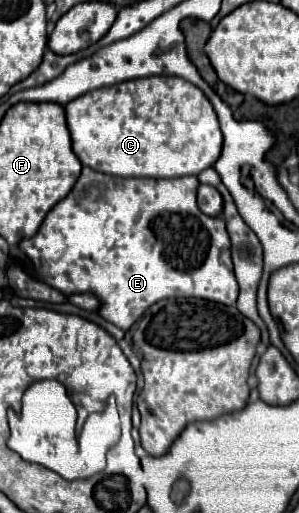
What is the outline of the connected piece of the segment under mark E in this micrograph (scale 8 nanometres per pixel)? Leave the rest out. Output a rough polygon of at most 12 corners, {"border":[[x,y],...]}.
{"border":[[85,166],[19,244],[31,276],[129,330],[165,298],[233,306],[197,176]]}

